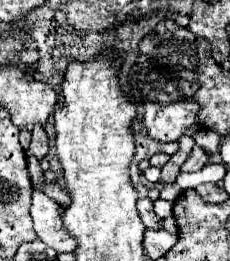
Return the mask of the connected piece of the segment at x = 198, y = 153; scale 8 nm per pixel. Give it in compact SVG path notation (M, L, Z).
M195 146L193 152L189 154L187 162L181 166L181 170L183 170L183 172L197 172L197 170L201 170L201 168L209 162L209 158L211 158L211 154L207 154L203 148Z

